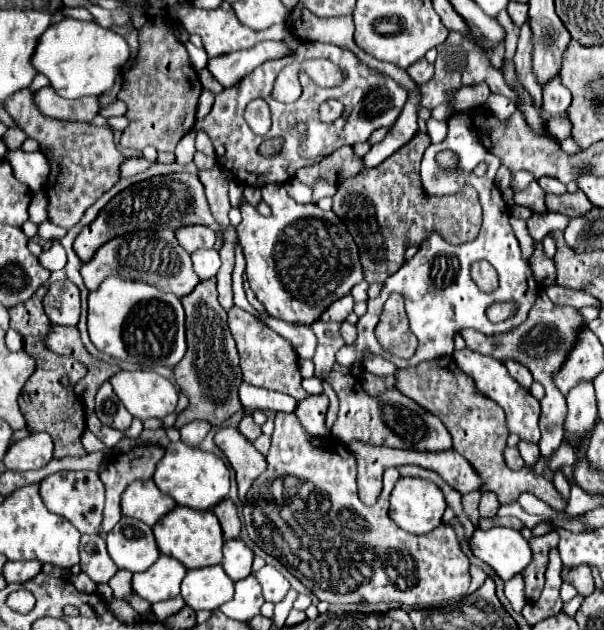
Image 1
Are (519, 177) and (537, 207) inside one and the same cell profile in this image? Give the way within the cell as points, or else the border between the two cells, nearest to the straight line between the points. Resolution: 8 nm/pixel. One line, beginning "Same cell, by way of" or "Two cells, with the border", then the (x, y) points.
Two cells, with the border (514, 192), (519, 189), (526, 189), (530, 185), (530, 182), (533, 182), (535, 179)

